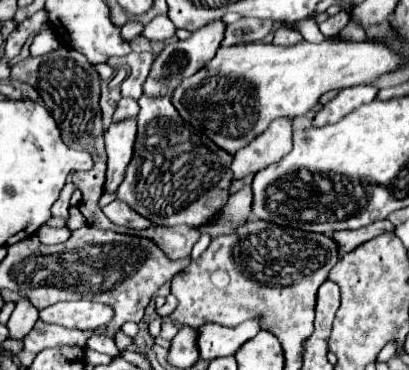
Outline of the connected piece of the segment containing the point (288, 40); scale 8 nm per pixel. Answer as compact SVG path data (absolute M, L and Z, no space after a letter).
M278 28L272 40L272 44L278 44L278 46L294 46L300 42L304 42L302 34L296 30L286 30L286 28Z

